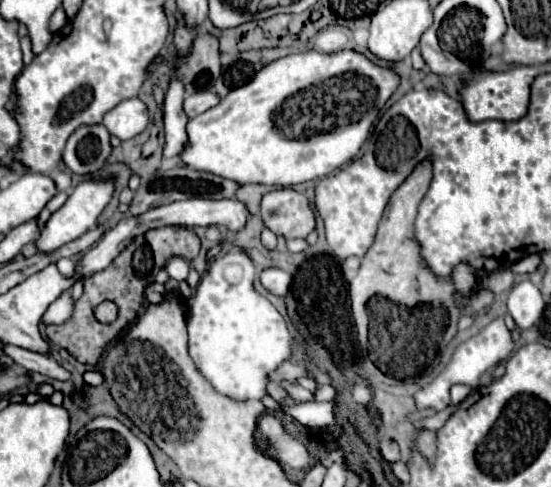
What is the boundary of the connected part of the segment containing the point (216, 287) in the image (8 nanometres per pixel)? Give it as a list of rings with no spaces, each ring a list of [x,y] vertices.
[[[232,248],[228,254],[224,254],[224,256],[220,256],[220,258],[214,258],[214,260],[210,262],[208,272],[202,276],[196,292],[194,292],[192,298],[188,300],[188,302],[190,302],[190,310],[192,310],[192,318],[190,318],[190,322],[188,322],[188,350],[190,350],[190,356],[192,356],[194,364],[196,364],[196,368],[212,382],[212,386],[216,386],[216,390],[220,390],[222,394],[240,398],[240,400],[244,400],[244,398],[256,398],[256,400],[260,400],[260,398],[266,394],[266,384],[268,384],[266,374],[270,374],[272,370],[276,370],[276,368],[290,356],[290,344],[292,344],[292,336],[290,336],[290,332],[288,332],[288,328],[286,328],[284,318],[278,314],[278,310],[276,310],[266,298],[262,298],[262,296],[254,290],[254,286],[252,286],[252,270],[254,270],[254,266],[252,266],[250,258],[246,256],[246,252],[242,252],[240,248]]]

